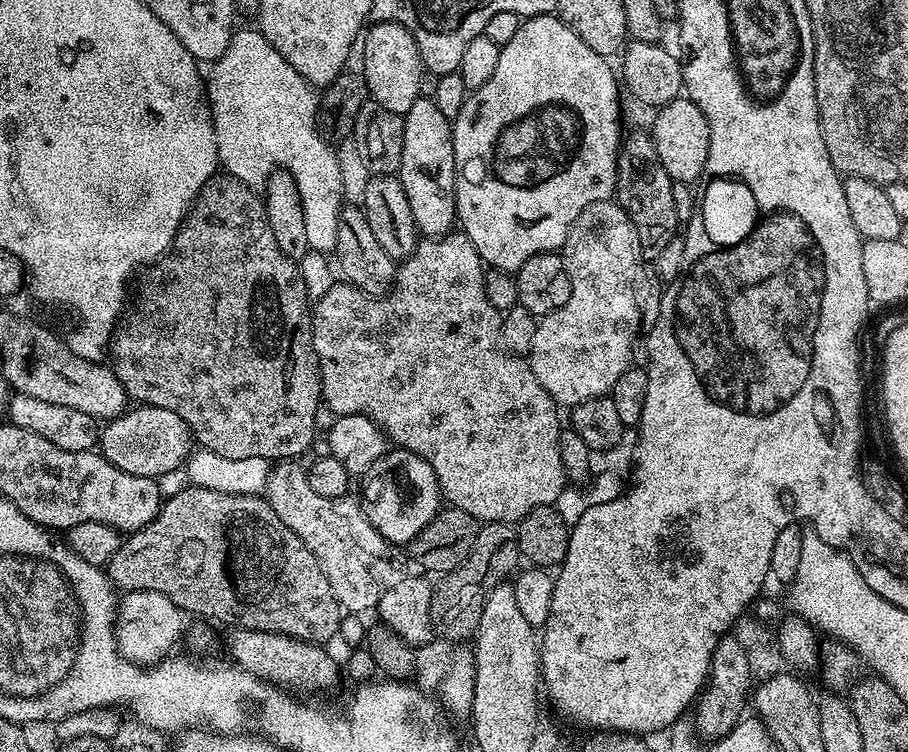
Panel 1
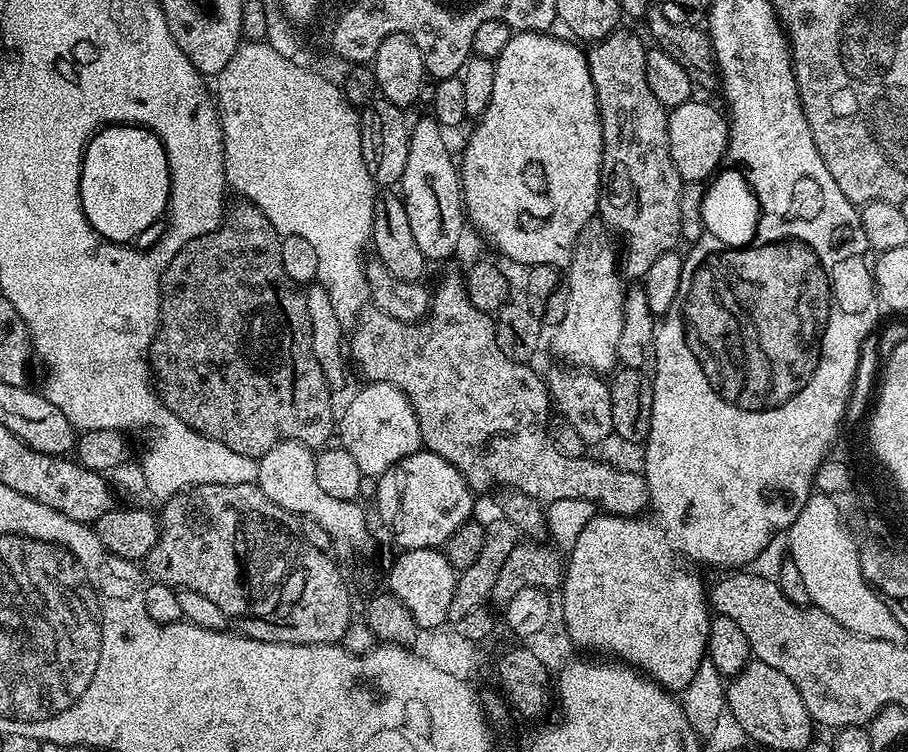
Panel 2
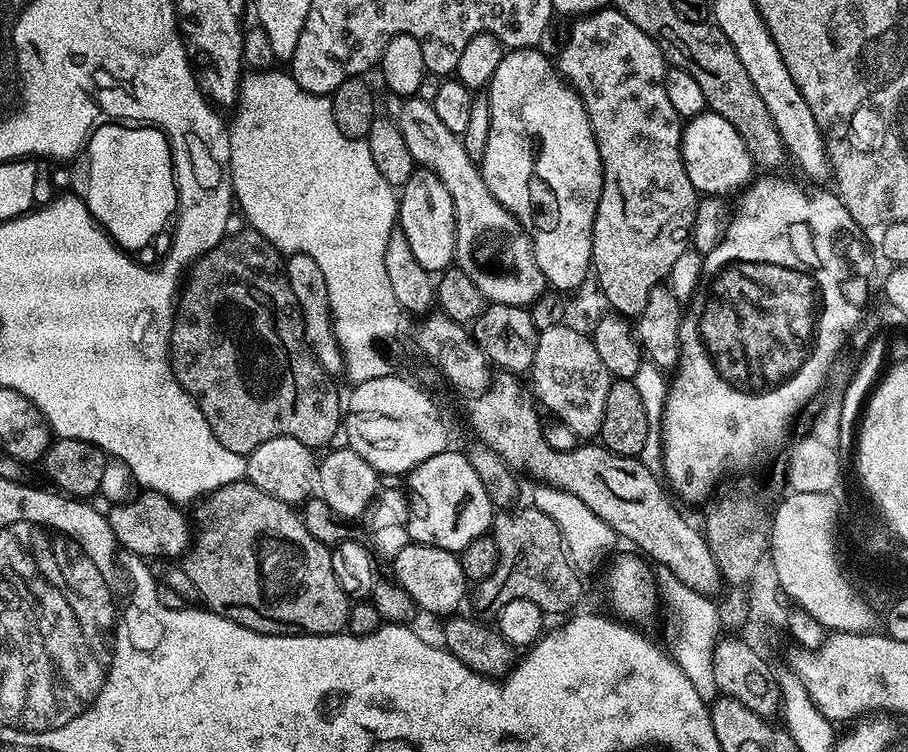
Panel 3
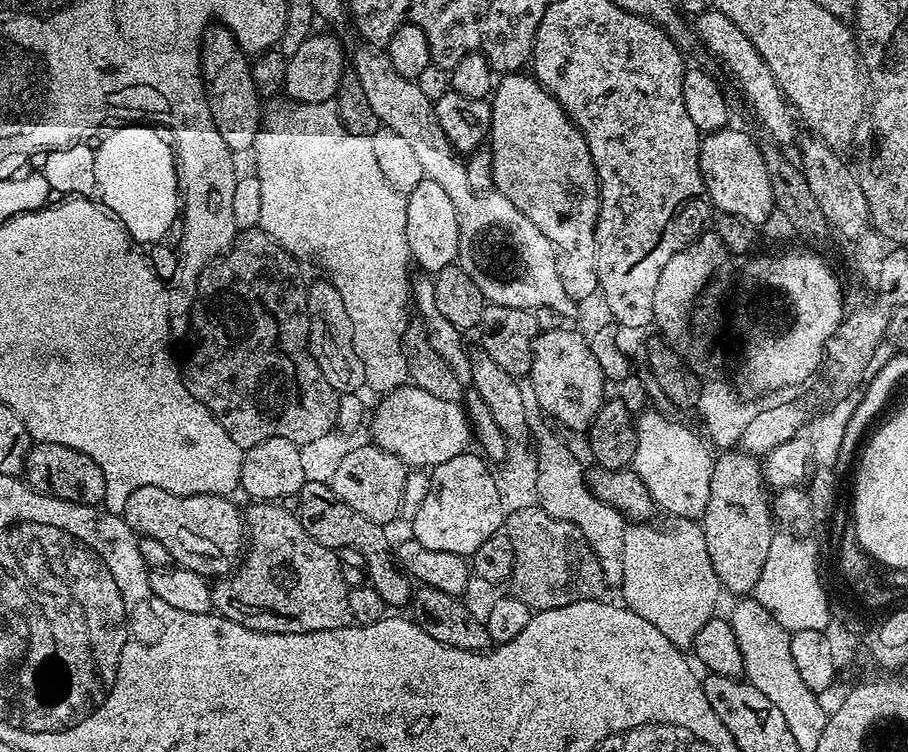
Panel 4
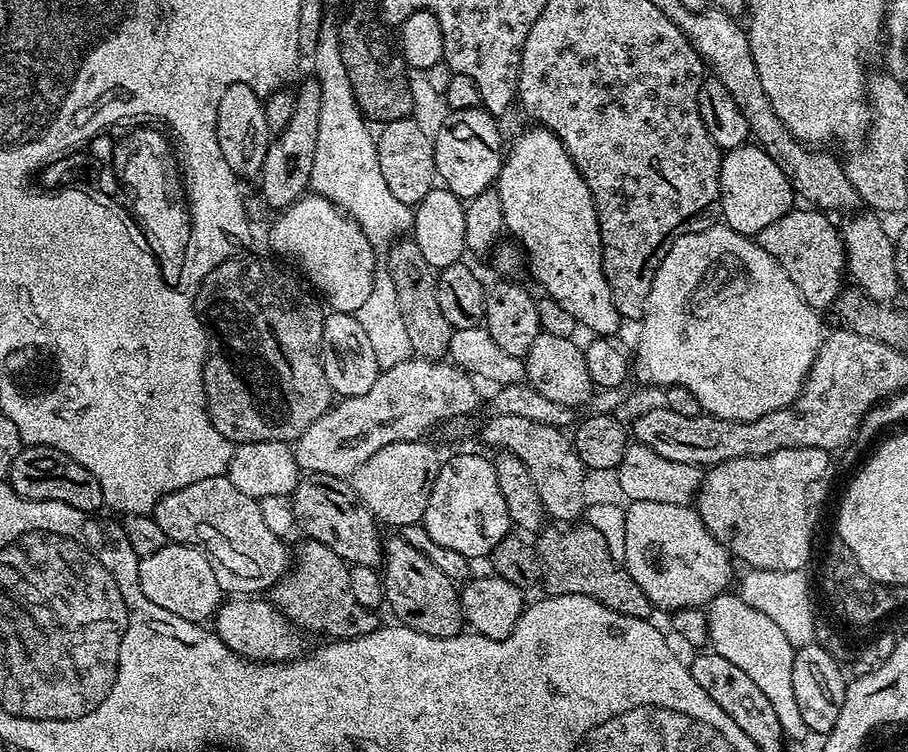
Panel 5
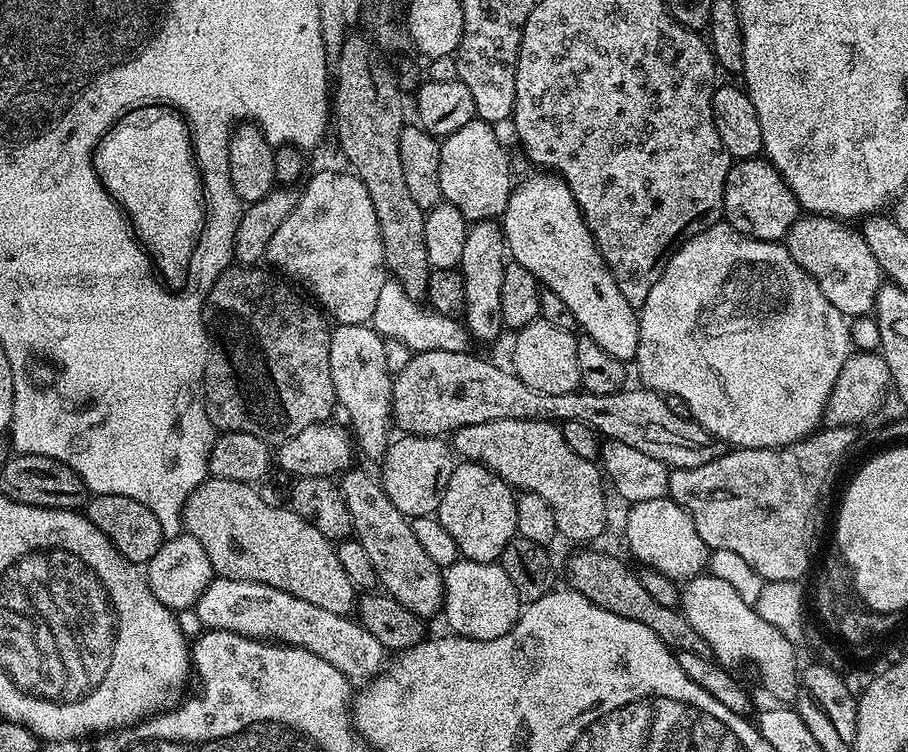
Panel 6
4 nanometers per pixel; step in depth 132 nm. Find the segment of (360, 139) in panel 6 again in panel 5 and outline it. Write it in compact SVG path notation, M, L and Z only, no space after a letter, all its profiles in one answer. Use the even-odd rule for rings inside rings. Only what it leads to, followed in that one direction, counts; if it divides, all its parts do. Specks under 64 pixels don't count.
M411 238L397 239L387 249L386 255L388 255L386 271L390 282L394 282L394 294L398 294L398 310L402 314L402 322L406 322L406 333L412 354L419 359L443 359L448 353L454 329L450 322L446 322L442 306L438 306L437 273L430 266L430 262L426 262L422 250L418 250L415 240Z

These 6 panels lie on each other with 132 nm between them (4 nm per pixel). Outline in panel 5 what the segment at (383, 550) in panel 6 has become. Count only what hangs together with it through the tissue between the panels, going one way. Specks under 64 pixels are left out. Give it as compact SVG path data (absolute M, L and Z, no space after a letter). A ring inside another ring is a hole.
M392 535L396 536L387 537L384 540L382 575L384 577L384 604L386 608L396 615L393 617L399 623L418 630L422 634L430 634L434 638L450 638L461 635L465 631L466 621L460 601L461 589L458 587L457 581L446 578L446 574L442 574L442 570L438 570L438 566L434 566L434 562L430 562L430 558L426 558L426 554L414 550L414 546L410 546L410 542L406 542L403 535Z

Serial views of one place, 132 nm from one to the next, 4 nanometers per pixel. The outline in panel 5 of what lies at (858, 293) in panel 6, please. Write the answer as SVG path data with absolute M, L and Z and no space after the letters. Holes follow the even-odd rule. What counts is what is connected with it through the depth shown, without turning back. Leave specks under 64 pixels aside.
M812 206L800 207L793 208L782 218L770 222L765 230L759 232L756 241L786 270L811 308L831 309L846 284L844 237L841 229L837 225L835 228L823 211Z

